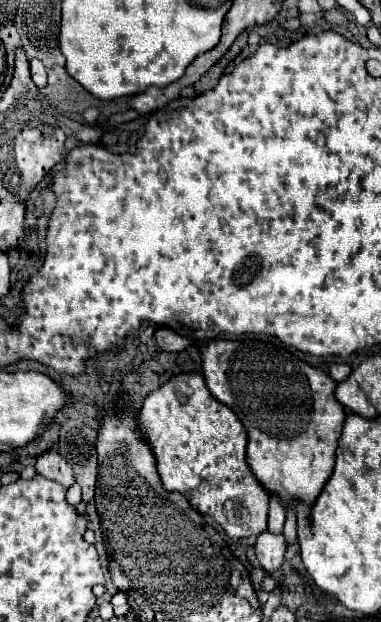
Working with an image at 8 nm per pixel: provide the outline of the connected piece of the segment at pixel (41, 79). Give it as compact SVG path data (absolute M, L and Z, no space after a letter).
M31 59L31 79L37 87L43 87L47 83L47 73L45 73L45 65L39 59Z

